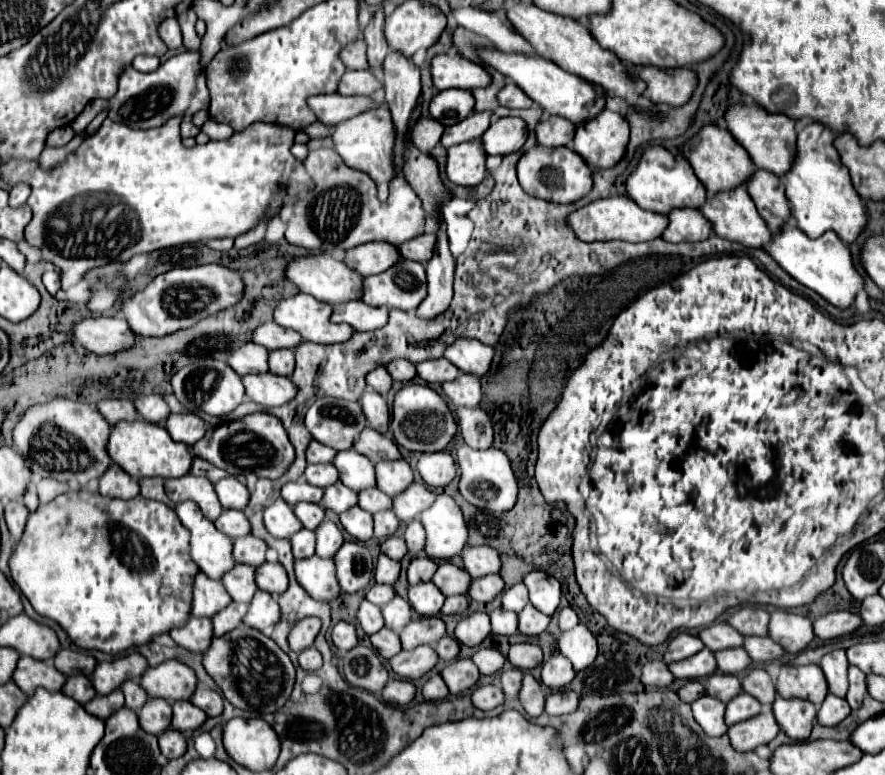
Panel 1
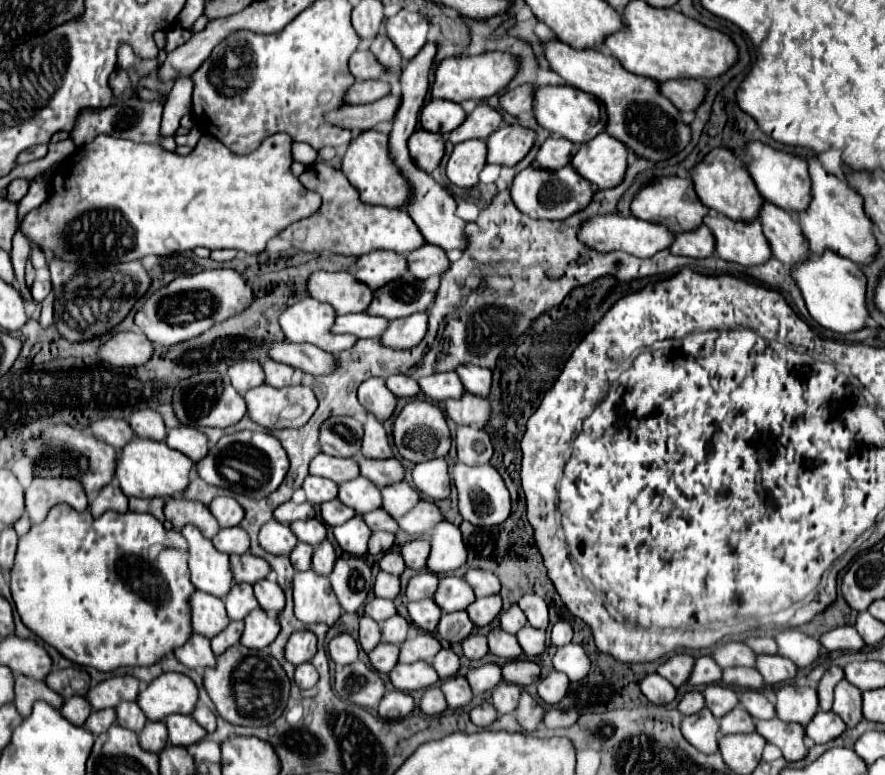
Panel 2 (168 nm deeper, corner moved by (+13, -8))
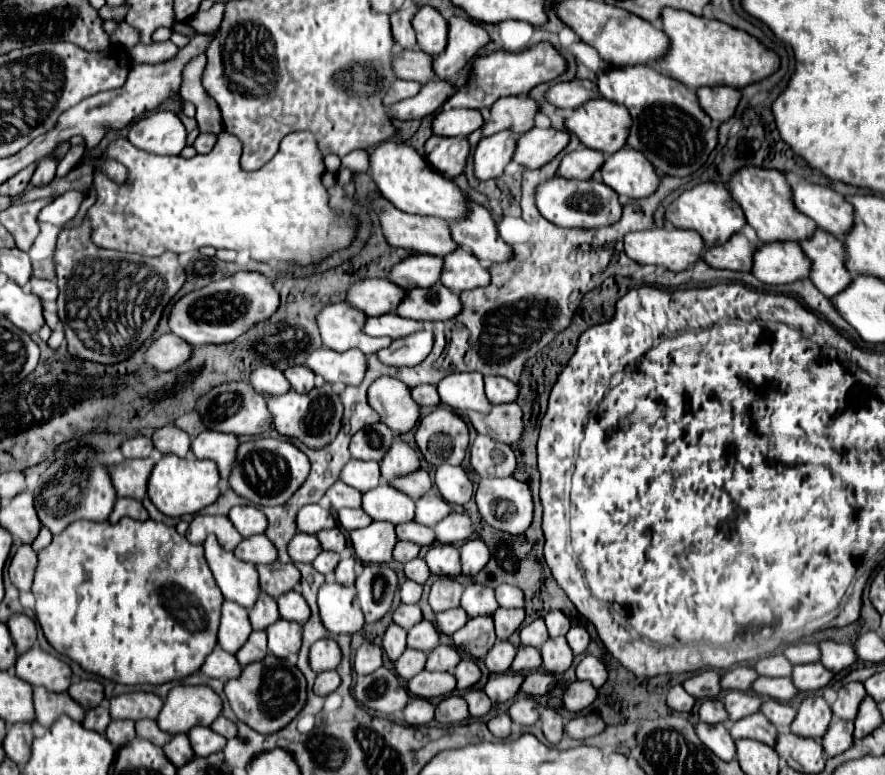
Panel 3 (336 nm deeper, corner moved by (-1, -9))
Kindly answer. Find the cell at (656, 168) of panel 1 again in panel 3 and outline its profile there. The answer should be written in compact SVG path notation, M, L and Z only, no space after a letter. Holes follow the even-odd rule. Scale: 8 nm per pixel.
M701 182L685 192L681 192L665 210L665 222L673 224L675 228L695 230L703 236L707 246L717 246L729 240L731 234L739 232L745 224L745 216L739 206L729 196L729 190L717 182Z

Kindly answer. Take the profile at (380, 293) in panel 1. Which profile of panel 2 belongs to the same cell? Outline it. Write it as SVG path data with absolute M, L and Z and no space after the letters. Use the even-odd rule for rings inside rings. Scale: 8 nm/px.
M405 273L405 277L399 277L387 283L385 287L377 289L367 311L371 315L379 315L391 321L427 311L433 299L433 291L427 291L425 285L417 281L417 277L413 277L411 273Z

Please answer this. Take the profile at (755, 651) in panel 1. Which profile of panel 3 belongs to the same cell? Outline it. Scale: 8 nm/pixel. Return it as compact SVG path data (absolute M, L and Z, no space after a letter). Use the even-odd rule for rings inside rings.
M819 662L795 664L793 674L791 674L791 680L793 680L795 688L801 690L801 692L819 690L819 688L827 686L831 682L831 678L833 678L833 674L829 670L825 670Z

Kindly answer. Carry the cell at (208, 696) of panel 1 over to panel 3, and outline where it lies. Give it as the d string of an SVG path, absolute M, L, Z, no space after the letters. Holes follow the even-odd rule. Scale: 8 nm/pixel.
M219 716L219 718L211 724L211 728L213 728L217 734L225 736L225 738L233 738L233 736L235 736L235 732L237 732L235 724L233 724L231 720L227 720L225 716Z

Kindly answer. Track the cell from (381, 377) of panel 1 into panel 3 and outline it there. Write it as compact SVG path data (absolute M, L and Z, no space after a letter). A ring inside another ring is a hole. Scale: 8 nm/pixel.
M381 376L369 386L369 406L381 416L381 422L385 426L389 426L393 432L399 432L399 434L409 432L419 418L419 406L413 402L409 386L391 376Z

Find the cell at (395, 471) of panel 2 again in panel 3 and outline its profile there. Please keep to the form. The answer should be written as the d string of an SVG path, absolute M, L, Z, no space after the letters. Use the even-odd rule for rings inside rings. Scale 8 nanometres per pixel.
M423 468L415 470L415 474L407 474L407 476L403 476L403 478L393 478L389 484L391 484L393 488L401 490L403 494L411 496L413 500L417 500L419 496L423 496L423 494L427 494L427 492L431 490L429 474L427 474L427 470L423 470Z

